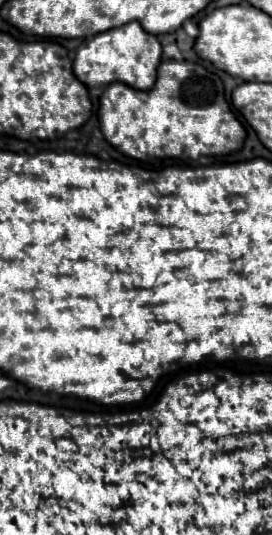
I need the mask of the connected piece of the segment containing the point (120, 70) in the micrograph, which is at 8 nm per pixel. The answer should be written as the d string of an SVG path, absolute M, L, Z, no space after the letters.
M127 22L119 28L101 32L97 36L93 36L89 42L81 44L75 52L73 58L73 74L75 78L79 78L79 82L83 82L85 86L107 86L111 82L123 82L135 90L151 90L151 86L155 84L157 78L157 66L161 62L161 44L153 34L147 34L139 22Z

